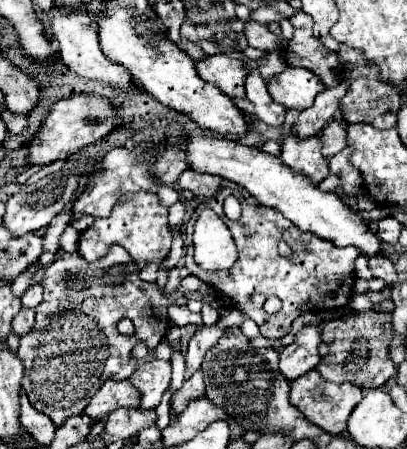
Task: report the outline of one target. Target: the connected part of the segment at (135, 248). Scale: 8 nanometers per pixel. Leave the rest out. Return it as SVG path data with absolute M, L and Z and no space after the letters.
M130 192L116 202L108 218L96 218L92 228L82 232L78 252L86 262L96 262L108 252L110 244L122 244L132 260L142 266L146 262L160 262L170 252L170 240L168 208L160 204L158 196L152 192Z

